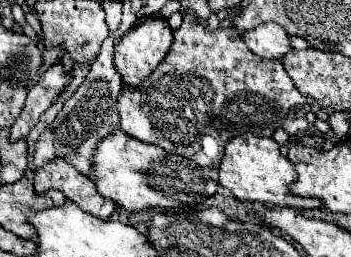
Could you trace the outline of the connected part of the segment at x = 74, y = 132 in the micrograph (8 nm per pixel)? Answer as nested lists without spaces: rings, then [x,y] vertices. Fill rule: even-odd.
[[[109,34],[109,38],[101,46],[97,60],[91,64],[91,68],[85,76],[85,82],[77,88],[77,92],[69,100],[65,100],[63,110],[57,114],[55,122],[51,126],[47,126],[43,130],[43,134],[39,136],[39,142],[37,142],[35,154],[33,154],[33,162],[37,164],[37,168],[47,164],[49,160],[61,158],[61,160],[69,162],[71,166],[75,166],[81,174],[91,178],[91,156],[95,154],[95,144],[99,144],[99,140],[103,140],[103,136],[109,136],[111,132],[115,132],[115,128],[121,128],[117,96],[119,96],[123,84],[113,66],[113,44],[115,44],[115,38],[113,38],[113,34]]]

